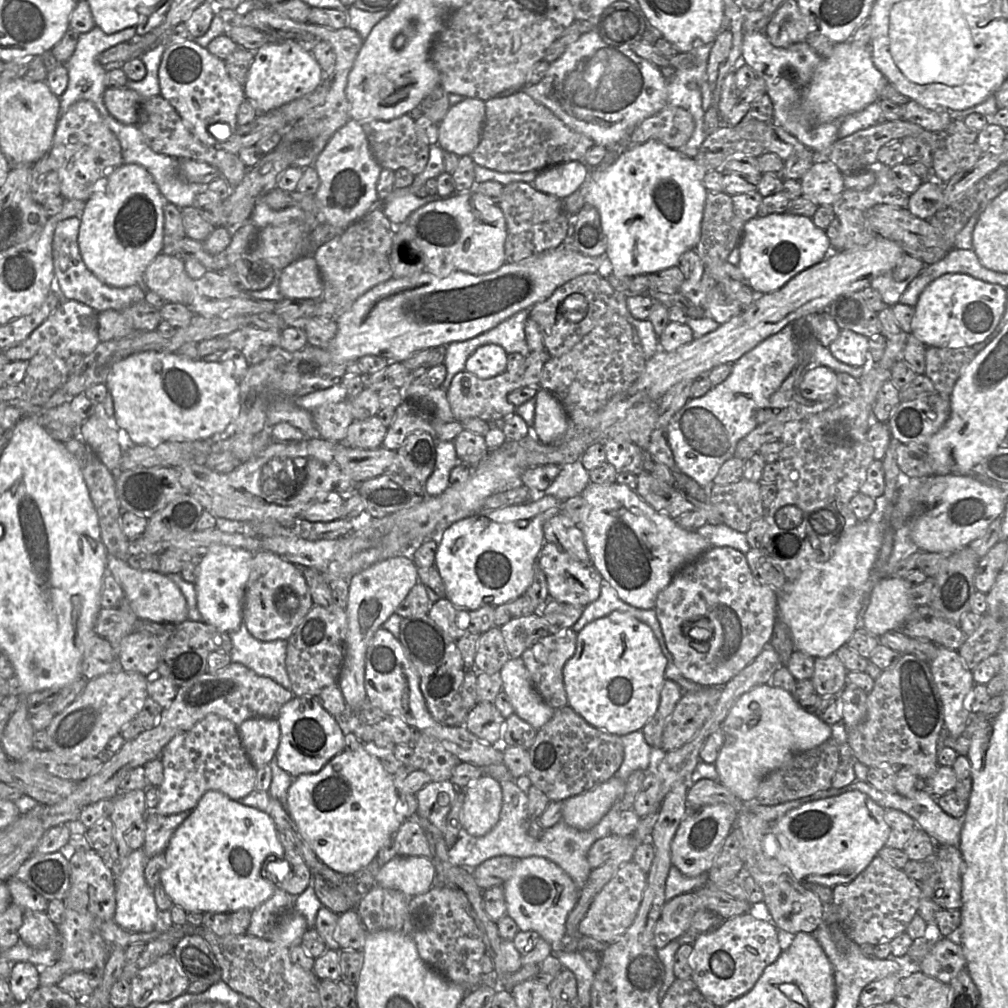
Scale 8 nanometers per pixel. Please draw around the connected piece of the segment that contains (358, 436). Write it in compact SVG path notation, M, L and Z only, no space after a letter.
M377 416L354 420L348 427L344 443L360 449L376 449L382 446L388 429Z

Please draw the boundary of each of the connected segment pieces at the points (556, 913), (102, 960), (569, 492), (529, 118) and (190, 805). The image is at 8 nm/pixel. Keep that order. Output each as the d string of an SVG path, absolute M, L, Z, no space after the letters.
M542 857L519 859L511 877L503 884L503 889L507 915L515 921L520 931L535 931L551 945L553 951L565 950L568 944L565 924L568 914L574 909L577 903L580 890L560 867Z
M96 850L70 852L69 891L63 900L65 910L62 921L57 926L61 936L60 959L68 965L68 973L104 967L110 956L109 945L100 933L102 924L113 920L115 899L115 877Z
M580 460L564 464L554 481L542 492L561 501L580 495L589 484L589 471Z
M520 90L508 96L496 96L485 101L485 121L481 139L470 156L475 164L497 172L539 172L562 163L583 162L586 152L593 146L595 143L590 138L570 129L548 108Z
M210 714L196 723L190 730L176 735L162 749L160 760L163 766L163 781L157 787L159 803L152 812L162 816L192 811L207 791L216 790L230 799L238 801L255 789L257 769L244 750L238 726L218 715Z

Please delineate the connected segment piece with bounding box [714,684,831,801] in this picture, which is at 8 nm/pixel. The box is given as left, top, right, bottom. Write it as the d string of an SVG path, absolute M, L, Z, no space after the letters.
M769 684L742 694L729 710L721 730L723 745L714 763L718 781L741 801L755 799L765 776L794 755L831 738L830 725L804 711L790 692Z

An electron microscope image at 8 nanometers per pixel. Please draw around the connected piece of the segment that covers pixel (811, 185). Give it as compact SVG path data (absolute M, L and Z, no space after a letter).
M828 159L813 163L800 182L802 196L818 206L832 206L845 190L844 174Z

